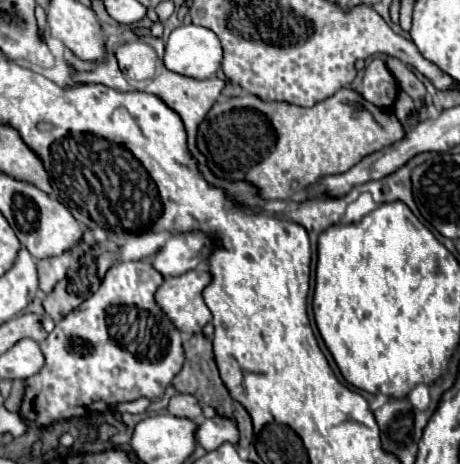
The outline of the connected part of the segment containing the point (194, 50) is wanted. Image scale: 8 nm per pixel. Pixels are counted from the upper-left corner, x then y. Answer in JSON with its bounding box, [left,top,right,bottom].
[164,25,222,79]

